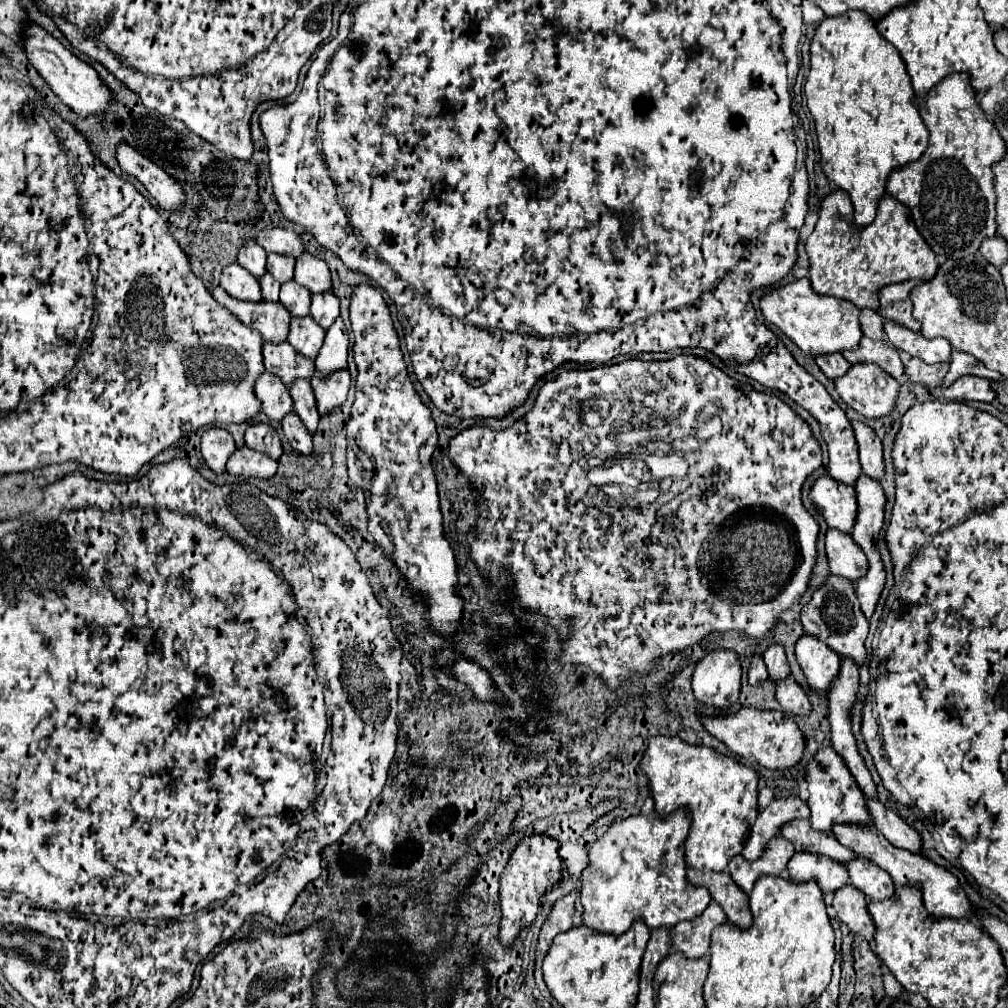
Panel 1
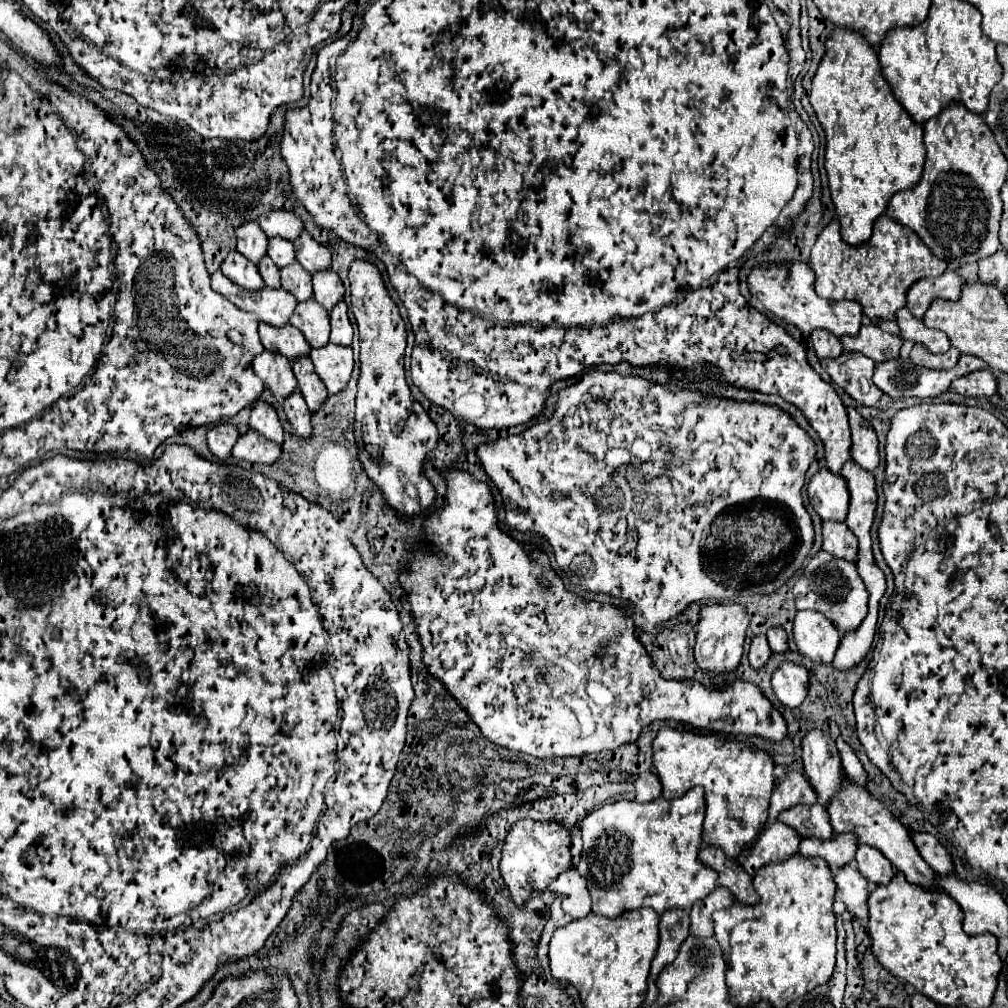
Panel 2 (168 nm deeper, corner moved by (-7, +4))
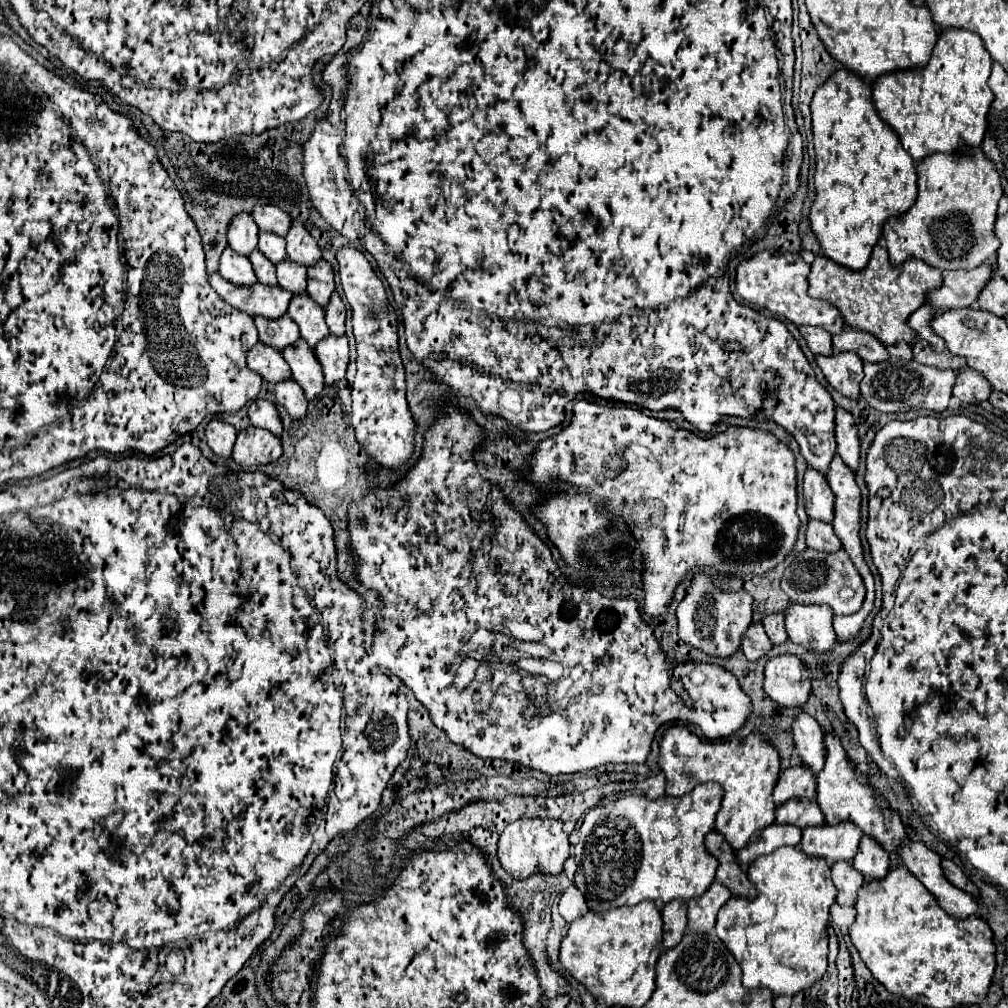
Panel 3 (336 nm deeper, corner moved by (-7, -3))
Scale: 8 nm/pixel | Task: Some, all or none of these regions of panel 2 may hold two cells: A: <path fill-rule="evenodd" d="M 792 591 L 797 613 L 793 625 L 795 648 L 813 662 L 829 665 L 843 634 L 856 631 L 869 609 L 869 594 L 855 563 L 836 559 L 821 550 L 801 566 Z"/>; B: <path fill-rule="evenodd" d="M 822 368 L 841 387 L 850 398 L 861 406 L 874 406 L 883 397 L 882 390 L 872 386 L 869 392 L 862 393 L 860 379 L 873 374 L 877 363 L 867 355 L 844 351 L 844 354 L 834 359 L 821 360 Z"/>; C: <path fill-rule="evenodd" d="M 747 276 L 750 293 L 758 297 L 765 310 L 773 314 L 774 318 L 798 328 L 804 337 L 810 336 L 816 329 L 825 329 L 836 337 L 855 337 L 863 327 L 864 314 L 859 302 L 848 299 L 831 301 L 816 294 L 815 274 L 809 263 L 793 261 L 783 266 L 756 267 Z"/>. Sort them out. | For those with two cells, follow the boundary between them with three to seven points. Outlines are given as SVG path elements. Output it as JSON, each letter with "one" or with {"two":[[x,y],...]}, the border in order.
{"A":{"two":[[797,610],[808,609],[821,612],[842,634]]},"B":"one","C":"one"}

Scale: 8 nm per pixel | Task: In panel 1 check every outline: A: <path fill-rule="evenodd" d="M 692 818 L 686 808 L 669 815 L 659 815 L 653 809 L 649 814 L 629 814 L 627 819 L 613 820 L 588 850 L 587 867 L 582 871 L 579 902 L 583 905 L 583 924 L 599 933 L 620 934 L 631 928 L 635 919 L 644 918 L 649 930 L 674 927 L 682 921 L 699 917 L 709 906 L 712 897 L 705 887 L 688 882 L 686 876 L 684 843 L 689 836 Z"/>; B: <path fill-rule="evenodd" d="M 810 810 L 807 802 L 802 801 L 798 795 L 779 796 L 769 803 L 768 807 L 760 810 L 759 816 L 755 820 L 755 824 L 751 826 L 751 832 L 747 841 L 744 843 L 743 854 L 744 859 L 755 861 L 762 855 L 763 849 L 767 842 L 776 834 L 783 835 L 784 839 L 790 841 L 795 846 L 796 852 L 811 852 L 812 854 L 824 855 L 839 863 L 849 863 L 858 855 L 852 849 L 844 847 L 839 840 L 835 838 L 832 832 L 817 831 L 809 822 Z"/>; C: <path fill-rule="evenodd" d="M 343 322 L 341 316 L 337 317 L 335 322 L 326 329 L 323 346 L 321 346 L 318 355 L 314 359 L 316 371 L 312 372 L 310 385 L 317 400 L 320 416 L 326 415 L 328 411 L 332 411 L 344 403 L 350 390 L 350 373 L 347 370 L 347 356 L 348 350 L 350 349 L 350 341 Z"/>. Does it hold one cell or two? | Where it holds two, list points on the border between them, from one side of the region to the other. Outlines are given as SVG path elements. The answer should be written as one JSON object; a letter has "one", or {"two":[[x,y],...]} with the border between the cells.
{"A":"one","B":{"two":[[808,819],[794,818],[788,820],[781,826],[780,833]]},"C":{"two":[[346,368],[334,370],[326,375],[316,371]]}}

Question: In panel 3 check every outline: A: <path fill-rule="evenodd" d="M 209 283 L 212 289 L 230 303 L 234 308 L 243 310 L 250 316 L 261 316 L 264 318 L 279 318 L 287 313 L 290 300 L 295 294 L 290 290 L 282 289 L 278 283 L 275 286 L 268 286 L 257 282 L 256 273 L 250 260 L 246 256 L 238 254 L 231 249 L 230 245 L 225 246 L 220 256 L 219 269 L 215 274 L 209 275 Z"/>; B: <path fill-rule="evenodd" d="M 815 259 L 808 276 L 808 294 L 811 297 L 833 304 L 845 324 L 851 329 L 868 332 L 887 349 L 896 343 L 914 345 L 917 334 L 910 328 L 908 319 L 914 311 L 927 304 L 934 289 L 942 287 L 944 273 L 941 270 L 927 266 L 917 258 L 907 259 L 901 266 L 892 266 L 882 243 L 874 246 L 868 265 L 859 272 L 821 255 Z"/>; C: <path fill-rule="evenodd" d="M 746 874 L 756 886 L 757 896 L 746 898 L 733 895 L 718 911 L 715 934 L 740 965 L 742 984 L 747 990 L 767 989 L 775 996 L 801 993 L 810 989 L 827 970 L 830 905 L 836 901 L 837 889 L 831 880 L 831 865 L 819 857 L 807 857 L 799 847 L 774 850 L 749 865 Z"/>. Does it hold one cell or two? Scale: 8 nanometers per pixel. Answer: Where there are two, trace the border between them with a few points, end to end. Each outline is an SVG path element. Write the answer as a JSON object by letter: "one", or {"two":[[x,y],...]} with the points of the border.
{"A":{"two":[[218,271],[225,279],[238,285],[252,285],[257,282]]},"B":"one","C":"one"}

